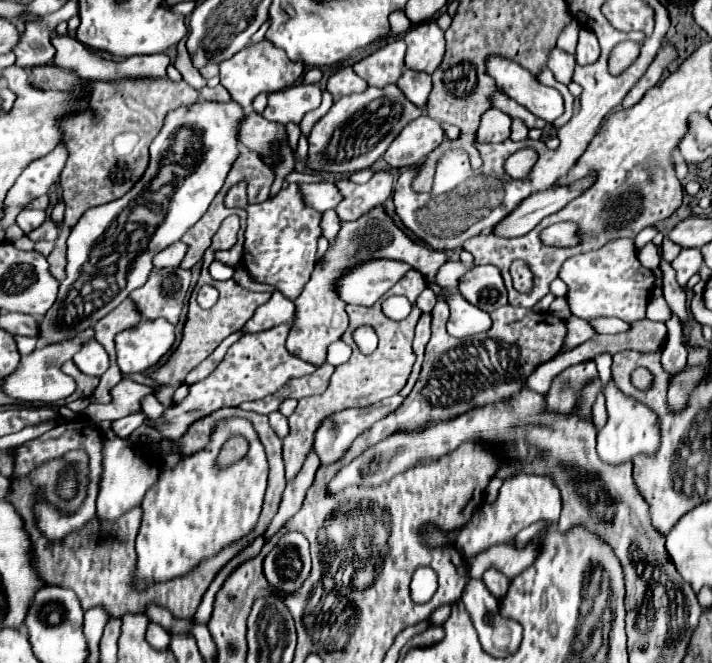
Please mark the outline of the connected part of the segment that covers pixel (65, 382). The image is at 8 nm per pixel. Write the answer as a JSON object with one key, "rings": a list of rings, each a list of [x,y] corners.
{"rings":[[[86,329],[86,331],[82,331],[82,335],[78,335],[78,339],[66,339],[66,343],[48,343],[48,345],[36,349],[34,353],[22,357],[18,371],[14,371],[14,375],[6,377],[4,383],[2,383],[6,395],[10,395],[12,399],[18,399],[18,401],[46,403],[46,405],[54,405],[54,403],[60,403],[62,399],[70,397],[76,389],[76,383],[74,383],[74,379],[64,375],[60,371],[60,367],[62,367],[64,361],[72,359],[74,353],[88,339],[94,339],[94,329]]]}

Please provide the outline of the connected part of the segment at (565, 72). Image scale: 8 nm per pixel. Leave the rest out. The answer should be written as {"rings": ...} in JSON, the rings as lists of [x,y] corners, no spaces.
{"rings":[[[558,47],[554,51],[550,51],[550,59],[548,59],[548,69],[554,73],[554,77],[560,83],[570,83],[572,81],[572,73],[574,73],[574,57],[568,55],[566,51],[560,51]]]}

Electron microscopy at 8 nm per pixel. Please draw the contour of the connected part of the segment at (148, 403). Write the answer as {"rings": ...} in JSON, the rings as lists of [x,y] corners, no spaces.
{"rings":[[[146,395],[146,397],[142,399],[142,411],[146,413],[146,417],[150,419],[152,425],[154,425],[154,421],[156,421],[156,425],[158,425],[158,421],[164,419],[166,407],[162,407],[162,403],[158,403],[154,395]]]}

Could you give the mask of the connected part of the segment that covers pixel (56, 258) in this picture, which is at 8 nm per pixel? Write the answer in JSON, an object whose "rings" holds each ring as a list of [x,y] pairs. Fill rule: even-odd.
{"rings":[[[168,77],[164,79],[124,79],[116,83],[92,83],[92,97],[90,109],[82,115],[72,115],[70,119],[62,121],[62,131],[66,147],[68,147],[68,161],[60,175],[62,187],[62,201],[66,203],[64,221],[60,227],[60,235],[56,239],[56,249],[48,255],[50,273],[62,281],[66,277],[66,239],[78,219],[84,215],[86,209],[110,203],[130,187],[138,177],[144,175],[146,163],[150,161],[148,147],[154,141],[152,137],[158,135],[166,115],[178,107],[190,107],[198,103],[198,91],[192,89],[188,83],[172,83]],[[92,113],[98,113],[98,123],[92,119]],[[120,133],[136,133],[138,143],[130,155],[116,155],[114,151],[114,137]]]}

